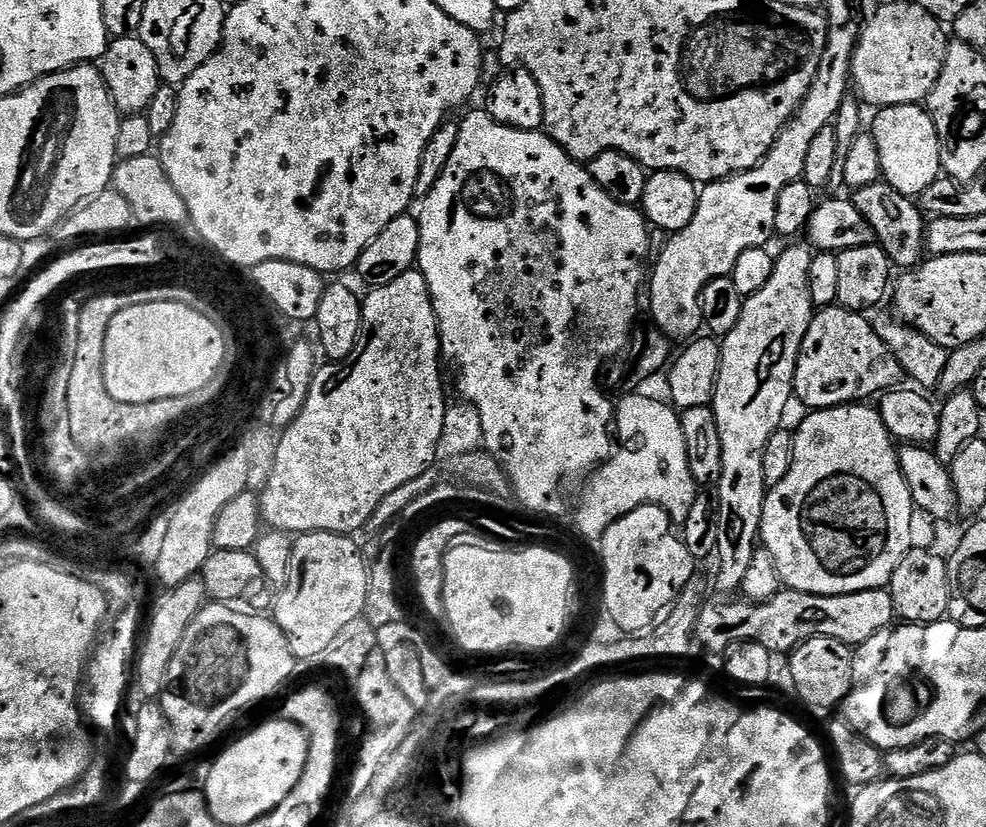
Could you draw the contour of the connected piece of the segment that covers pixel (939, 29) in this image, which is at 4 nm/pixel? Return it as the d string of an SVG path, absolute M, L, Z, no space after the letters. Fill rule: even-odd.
M914 2L882 5L869 20L867 17L863 21L860 40L856 43L856 49L852 55L850 84L855 95L865 105L873 104L873 109L876 110L927 101L930 90L934 90L938 82L938 74L942 74L942 66L948 53L950 36L948 32L944 33L944 28L945 25L941 21L934 19L929 12L922 10L922 6Z

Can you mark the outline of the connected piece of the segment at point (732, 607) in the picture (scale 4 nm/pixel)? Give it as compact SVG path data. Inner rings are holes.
M875 588L854 594L823 596L781 590L774 598L759 602L747 598L709 599L702 606L696 623L695 643L716 654L722 654L734 642L753 640L773 654L790 654L802 642L815 636L838 638L838 642L849 646L859 646L883 628L891 628L896 611L891 591Z

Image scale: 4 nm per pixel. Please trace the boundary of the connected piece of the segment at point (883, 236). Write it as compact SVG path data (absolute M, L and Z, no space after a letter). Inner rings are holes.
M881 182L855 189L850 199L862 210L866 222L874 226L876 243L897 269L907 270L921 263L926 252L926 216L913 197L904 196L894 186Z

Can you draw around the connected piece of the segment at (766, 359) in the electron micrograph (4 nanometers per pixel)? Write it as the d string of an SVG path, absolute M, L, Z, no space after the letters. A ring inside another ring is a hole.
M792 242L781 256L775 257L774 274L770 274L770 282L762 286L753 296L747 297L742 306L742 314L738 318L738 326L723 337L720 346L720 373L716 383L716 393L710 405L716 425L718 438L722 438L722 478L715 485L714 492L720 501L718 506L718 546L714 553L716 564L716 584L721 593L736 594L742 589L742 578L746 578L746 569L758 547L760 527L762 526L762 506L768 497L769 484L762 470L762 462L766 458L766 442L774 438L774 434L785 423L784 411L788 403L793 403L792 383L796 373L798 354L802 346L802 338L806 338L806 330L810 330L810 322L814 315L814 305L810 298L810 262L814 255L807 243Z

